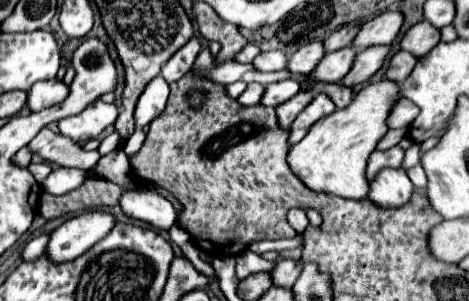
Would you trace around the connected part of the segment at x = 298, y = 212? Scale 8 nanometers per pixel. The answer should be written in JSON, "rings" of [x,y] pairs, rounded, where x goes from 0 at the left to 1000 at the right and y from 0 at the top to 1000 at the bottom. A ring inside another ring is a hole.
{"rings":[[[620,691],[620,698],[612,704],[612,731],[616,731],[616,744],[620,744],[633,771],[646,771],[646,764],[655,757],[655,744],[659,744],[659,731],[655,731],[655,718],[650,718],[650,704],[646,704],[642,691]]]}

